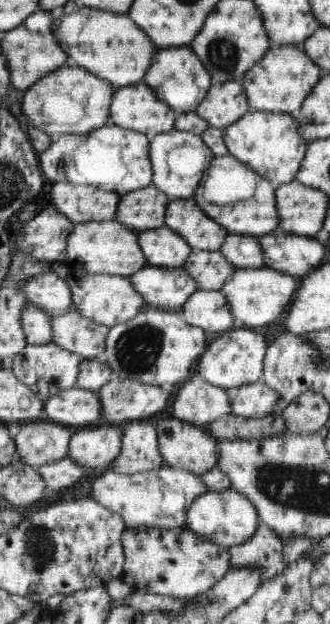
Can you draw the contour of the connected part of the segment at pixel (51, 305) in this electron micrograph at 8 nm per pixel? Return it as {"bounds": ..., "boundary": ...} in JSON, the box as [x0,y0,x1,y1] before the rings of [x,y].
{"bounds":[20,270,73,316],"boundary":[[[52,270],[32,276],[20,289],[29,303],[47,311],[48,316],[62,315],[73,307],[70,285]]]}

